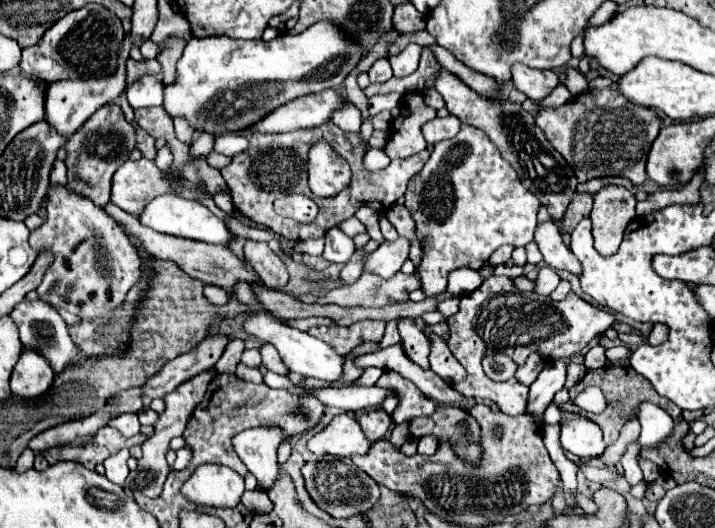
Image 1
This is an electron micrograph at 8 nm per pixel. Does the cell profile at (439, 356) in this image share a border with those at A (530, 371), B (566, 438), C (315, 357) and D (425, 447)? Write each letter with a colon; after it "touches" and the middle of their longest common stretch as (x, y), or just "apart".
A: apart
B: apart
C: apart
D: apart

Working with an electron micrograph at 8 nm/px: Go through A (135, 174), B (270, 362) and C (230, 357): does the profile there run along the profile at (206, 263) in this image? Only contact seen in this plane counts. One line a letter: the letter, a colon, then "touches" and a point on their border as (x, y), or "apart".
A: touches (122, 209)
B: apart
C: apart

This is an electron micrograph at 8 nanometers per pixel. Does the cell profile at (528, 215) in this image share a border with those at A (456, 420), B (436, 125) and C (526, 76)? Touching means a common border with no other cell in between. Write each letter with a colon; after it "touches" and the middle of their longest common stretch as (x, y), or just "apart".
A: apart
B: touches (449, 137)
C: apart

